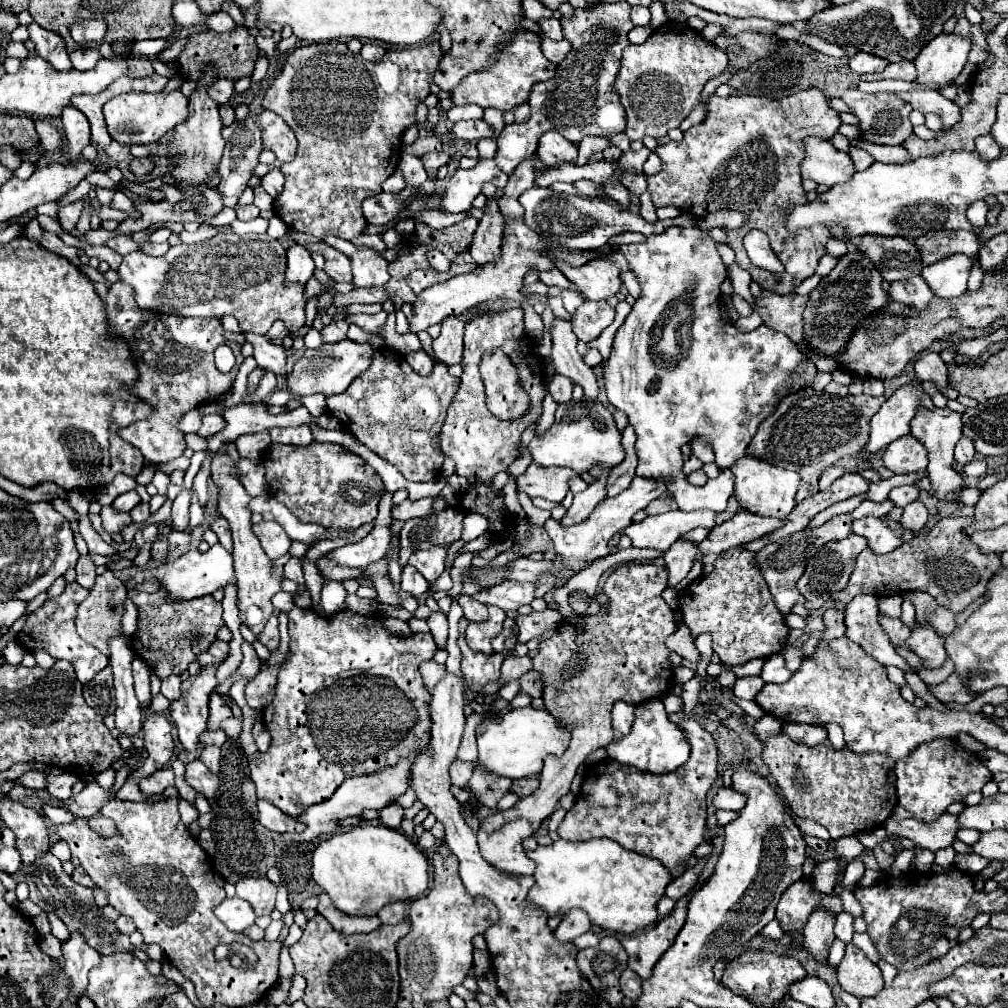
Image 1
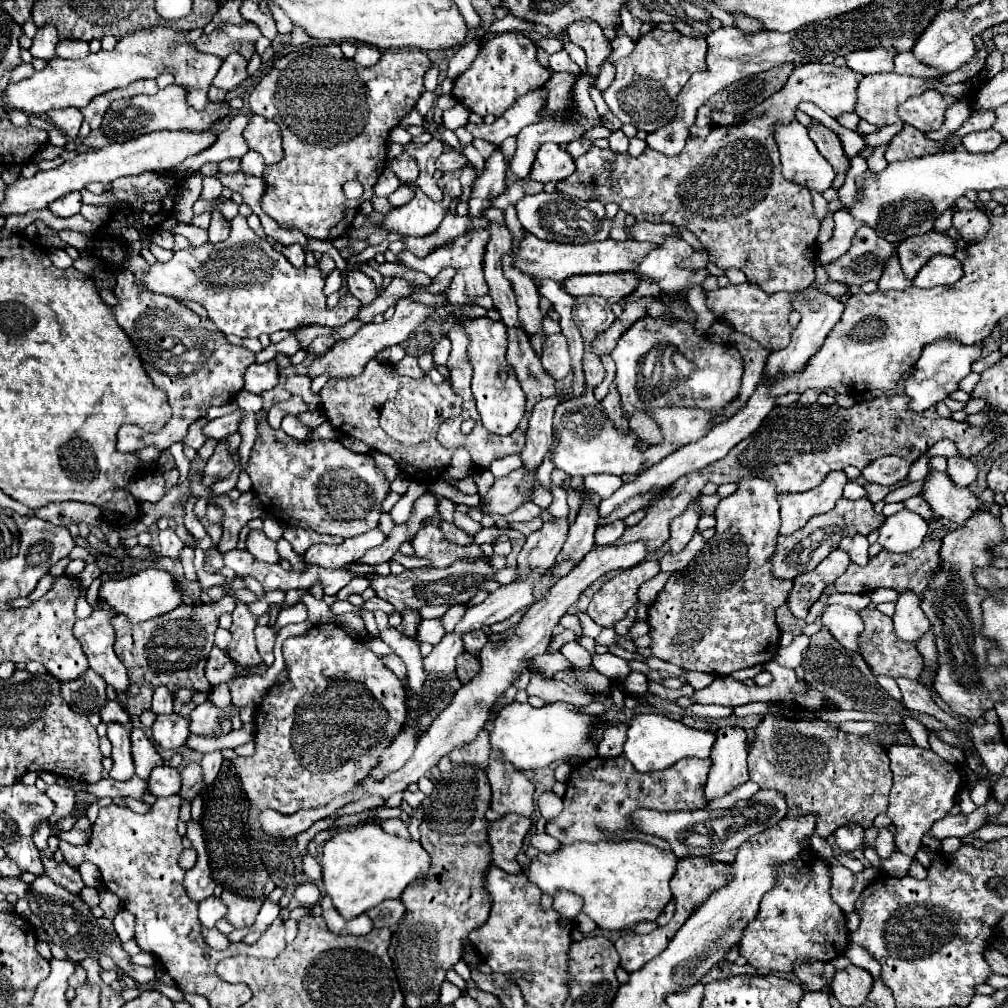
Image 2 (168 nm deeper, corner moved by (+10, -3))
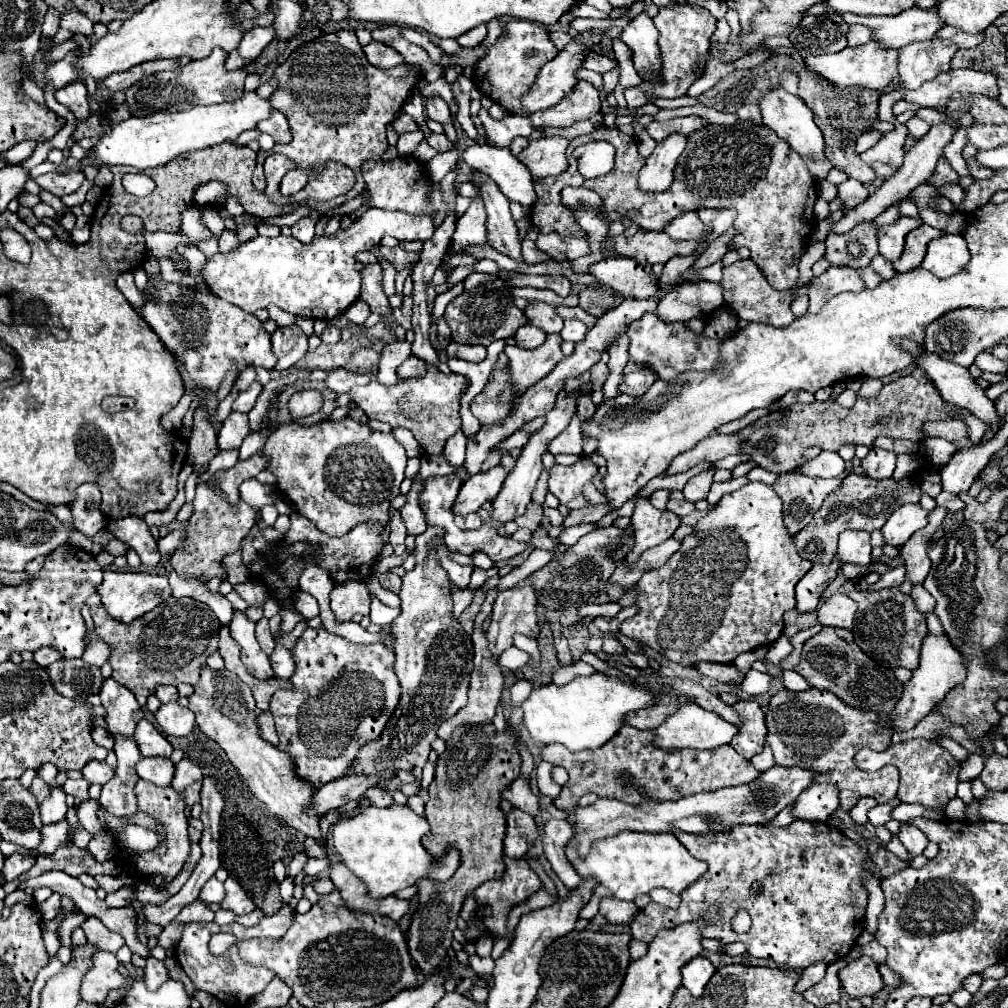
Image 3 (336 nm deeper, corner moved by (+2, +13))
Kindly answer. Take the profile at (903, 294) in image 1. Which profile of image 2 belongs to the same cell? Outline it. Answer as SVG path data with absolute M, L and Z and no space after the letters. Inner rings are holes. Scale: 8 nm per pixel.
M897 256L889 260L889 264L883 270L885 274L879 280L879 290L905 290L911 286L911 280L903 274Z

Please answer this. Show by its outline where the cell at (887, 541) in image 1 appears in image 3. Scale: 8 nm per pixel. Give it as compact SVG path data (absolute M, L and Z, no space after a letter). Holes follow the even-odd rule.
M847 530L839 536L839 550L837 550L841 564L853 564L853 566L867 566L871 558L871 544L869 544L869 532L861 530Z

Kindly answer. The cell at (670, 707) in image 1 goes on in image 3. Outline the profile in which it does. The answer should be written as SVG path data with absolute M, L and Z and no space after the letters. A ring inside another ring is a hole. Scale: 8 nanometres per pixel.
M749 670L749 672L745 674L745 680L743 680L743 684L741 684L741 690L747 692L747 694L751 694L751 696L763 694L763 692L769 690L769 682L771 682L771 678L769 678L767 674L757 672L757 670Z

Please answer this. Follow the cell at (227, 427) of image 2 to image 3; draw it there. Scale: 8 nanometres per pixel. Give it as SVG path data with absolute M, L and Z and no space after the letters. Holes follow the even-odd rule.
M255 380L247 390L243 390L239 394L239 398L233 404L233 412L243 412L243 414L251 412L255 402L257 402L257 398L259 398L259 394L261 394L261 390L263 390L263 384L259 380Z

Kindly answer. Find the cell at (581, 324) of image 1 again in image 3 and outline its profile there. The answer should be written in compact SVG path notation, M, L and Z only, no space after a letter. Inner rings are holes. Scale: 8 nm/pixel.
M551 334L547 336L545 344L535 350L523 350L517 346L507 346L505 354L509 356L509 378L513 384L515 396L521 396L527 388L537 384L543 376L547 376L557 362L563 358L561 354L561 336Z

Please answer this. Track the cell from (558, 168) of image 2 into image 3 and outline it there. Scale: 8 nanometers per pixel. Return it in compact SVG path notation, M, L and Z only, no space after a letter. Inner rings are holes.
M539 138L527 144L527 148L519 154L519 160L529 168L533 178L557 176L567 168L565 148L569 140L565 138Z

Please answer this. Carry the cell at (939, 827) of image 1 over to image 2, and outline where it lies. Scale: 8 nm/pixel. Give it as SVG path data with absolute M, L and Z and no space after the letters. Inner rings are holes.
M991 796L989 802L979 806L973 814L957 814L957 816L947 814L945 818L937 820L937 824L933 824L933 828L929 830L929 836L937 838L937 840L943 840L943 838L949 838L949 836L963 838L963 836L975 832L977 828L985 826L985 820L989 816L999 814L999 812L1001 812L1001 804Z

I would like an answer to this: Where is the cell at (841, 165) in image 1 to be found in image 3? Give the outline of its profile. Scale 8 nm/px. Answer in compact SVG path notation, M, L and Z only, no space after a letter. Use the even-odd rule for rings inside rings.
M773 88L761 96L759 108L761 108L763 124L769 126L779 138L787 140L797 154L809 156L813 160L825 160L825 154L823 154L825 142L823 142L821 130L813 122L813 112L807 108L807 104L799 96L793 96L793 94L785 92L783 88Z

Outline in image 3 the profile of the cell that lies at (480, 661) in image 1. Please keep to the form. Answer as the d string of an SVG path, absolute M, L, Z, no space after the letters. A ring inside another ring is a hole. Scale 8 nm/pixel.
M493 566L493 568L489 568L489 570L479 570L479 568L475 568L473 570L473 574L471 574L471 584L469 584L469 588L471 590L475 590L475 588L479 588L487 578L491 578L491 576L495 576L497 574L497 566Z

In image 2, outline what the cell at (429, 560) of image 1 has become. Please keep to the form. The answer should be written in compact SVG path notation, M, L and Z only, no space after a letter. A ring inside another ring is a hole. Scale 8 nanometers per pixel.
M435 514L433 522L425 528L421 528L417 532L417 536L413 538L413 548L415 548L415 556L417 558L427 558L431 562L433 568L447 568L449 564L453 564L459 558L467 558L467 560L475 560L481 558L481 550L479 546L457 546L445 540L443 532L437 528L437 524L441 522L441 516Z

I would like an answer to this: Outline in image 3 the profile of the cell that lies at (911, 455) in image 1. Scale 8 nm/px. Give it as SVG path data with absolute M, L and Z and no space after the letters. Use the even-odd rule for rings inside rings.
M871 448L869 454L861 460L861 468L865 470L865 474L869 478L881 480L881 478L889 478L893 476L895 470L895 454L881 450L881 448Z

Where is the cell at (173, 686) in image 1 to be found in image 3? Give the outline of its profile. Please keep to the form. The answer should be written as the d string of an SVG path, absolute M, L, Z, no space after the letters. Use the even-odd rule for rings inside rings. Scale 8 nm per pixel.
M159 686L157 692L155 692L155 696L157 696L163 704L167 704L167 702L175 702L175 700L179 698L175 686Z

